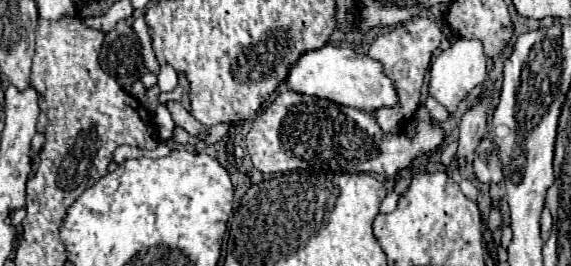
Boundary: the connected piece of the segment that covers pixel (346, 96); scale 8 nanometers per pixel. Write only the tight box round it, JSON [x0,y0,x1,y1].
[285,44,397,112]

